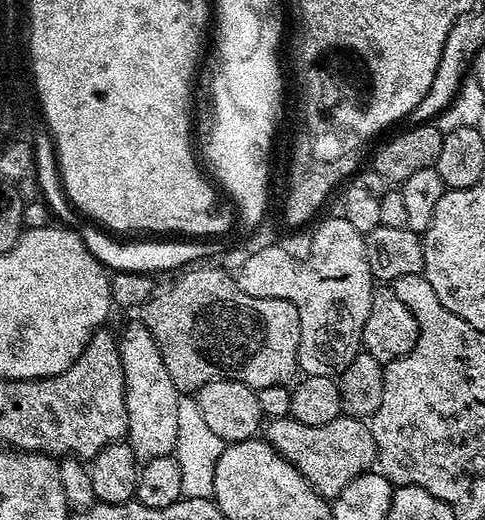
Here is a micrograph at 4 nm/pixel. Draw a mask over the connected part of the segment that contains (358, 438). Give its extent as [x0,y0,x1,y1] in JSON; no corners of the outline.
[266,415,377,498]

